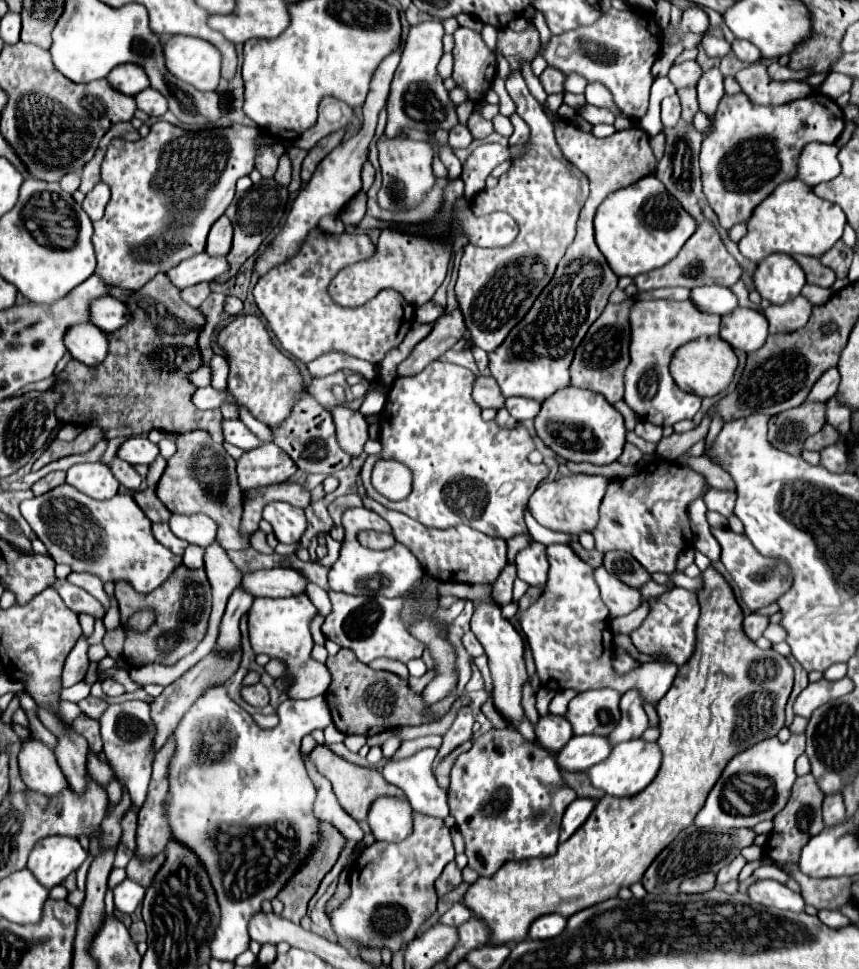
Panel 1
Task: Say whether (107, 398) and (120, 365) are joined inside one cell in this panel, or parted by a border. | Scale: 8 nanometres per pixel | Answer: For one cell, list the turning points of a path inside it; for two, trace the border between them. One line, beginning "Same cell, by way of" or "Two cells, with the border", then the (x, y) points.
Same cell, by way of (107, 382)

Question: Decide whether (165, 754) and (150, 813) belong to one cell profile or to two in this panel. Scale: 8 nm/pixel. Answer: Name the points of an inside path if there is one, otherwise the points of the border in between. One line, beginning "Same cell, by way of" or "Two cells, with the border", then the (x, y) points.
Same cell, by way of (161, 785)

